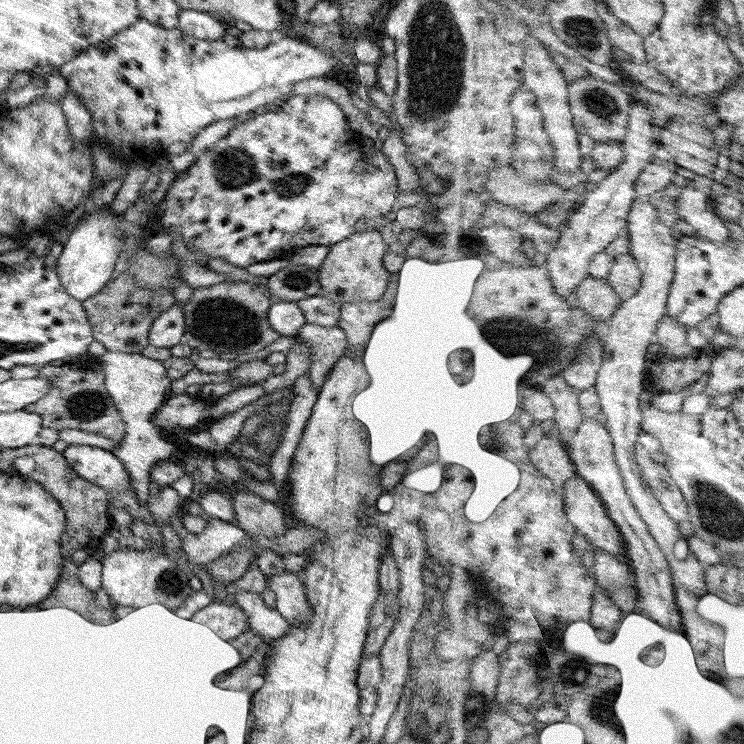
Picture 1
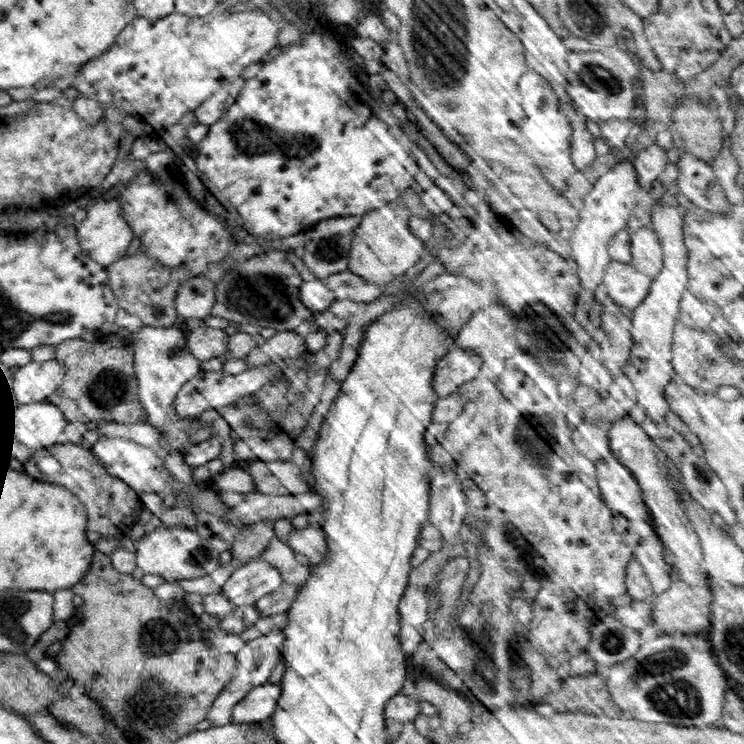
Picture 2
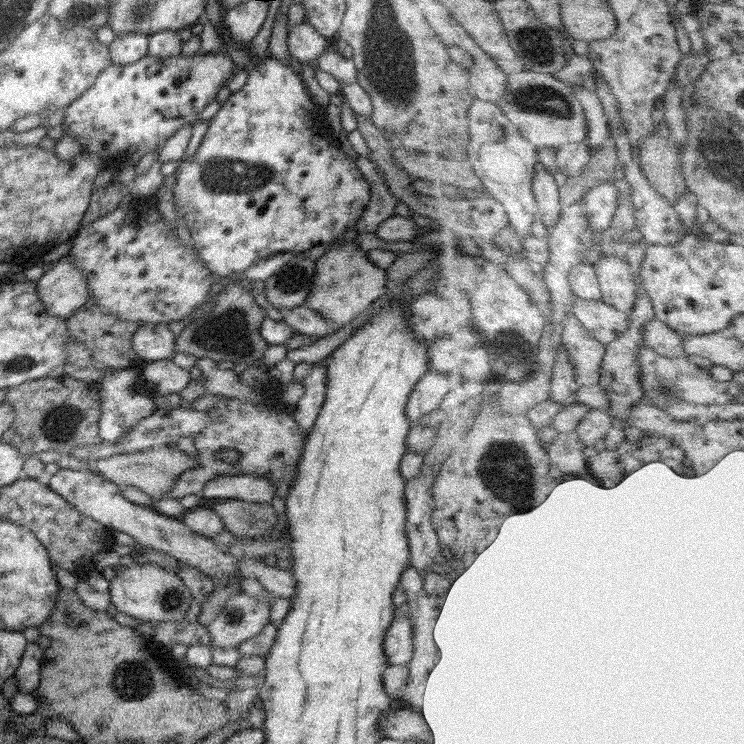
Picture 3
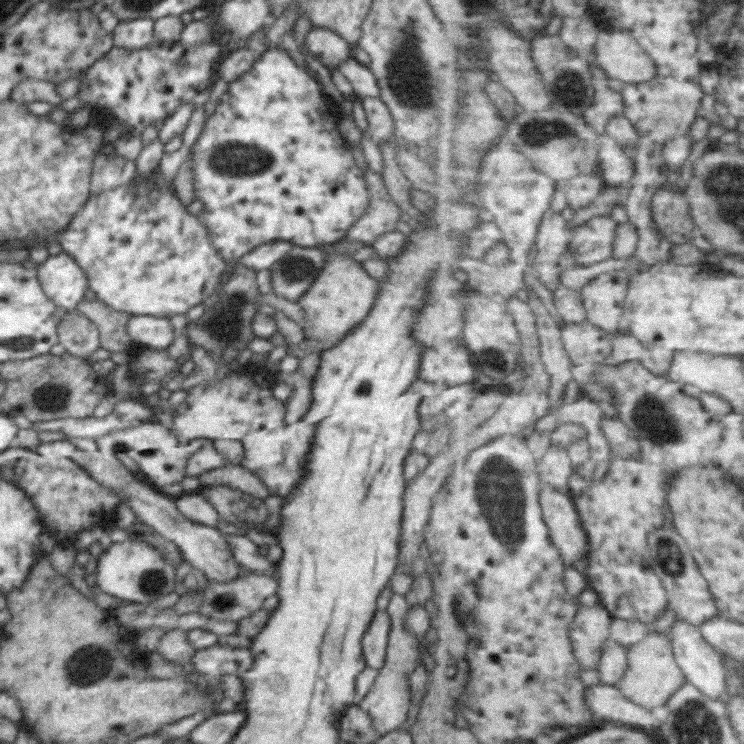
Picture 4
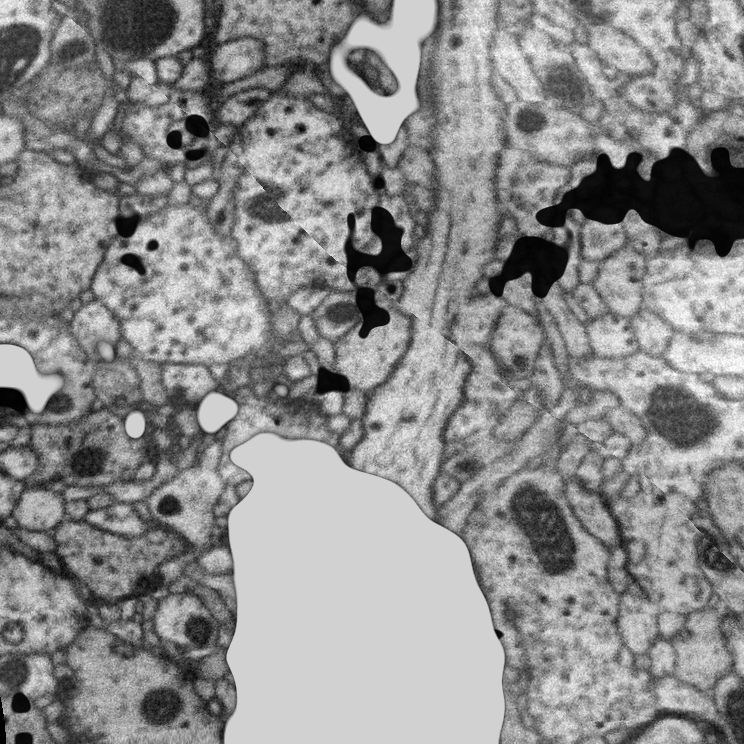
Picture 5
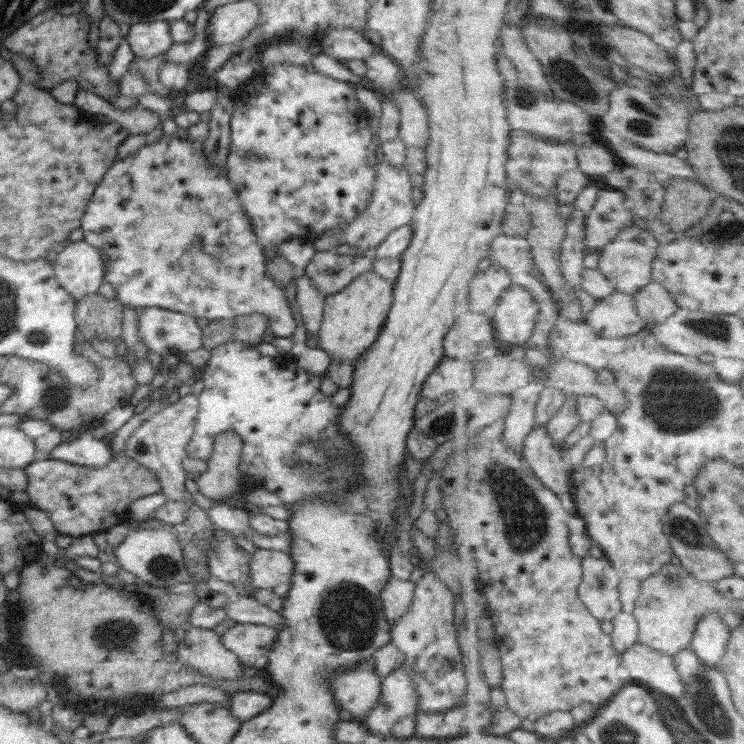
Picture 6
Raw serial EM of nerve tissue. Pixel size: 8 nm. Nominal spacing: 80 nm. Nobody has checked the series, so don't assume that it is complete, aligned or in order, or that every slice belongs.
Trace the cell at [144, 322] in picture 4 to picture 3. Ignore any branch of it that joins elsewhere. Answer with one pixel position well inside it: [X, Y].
[154, 342]

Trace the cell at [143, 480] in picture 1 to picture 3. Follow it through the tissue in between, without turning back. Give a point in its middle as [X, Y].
[121, 406]

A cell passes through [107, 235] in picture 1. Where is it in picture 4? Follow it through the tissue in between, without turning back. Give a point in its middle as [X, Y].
[62, 281]

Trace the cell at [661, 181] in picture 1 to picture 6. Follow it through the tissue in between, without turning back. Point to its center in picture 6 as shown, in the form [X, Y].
[610, 217]

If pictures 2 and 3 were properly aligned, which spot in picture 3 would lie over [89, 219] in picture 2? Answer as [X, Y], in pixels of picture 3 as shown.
[51, 268]

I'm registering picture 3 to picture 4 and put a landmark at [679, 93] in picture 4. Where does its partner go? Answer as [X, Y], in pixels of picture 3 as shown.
[650, 47]

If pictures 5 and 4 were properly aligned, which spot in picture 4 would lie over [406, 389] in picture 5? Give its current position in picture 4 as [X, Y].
[363, 358]

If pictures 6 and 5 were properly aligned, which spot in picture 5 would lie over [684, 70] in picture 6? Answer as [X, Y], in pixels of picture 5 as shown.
[679, 71]

